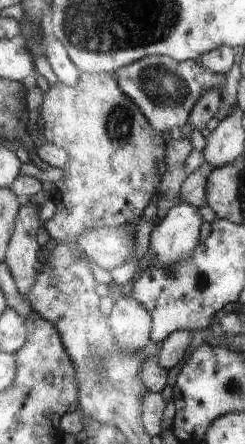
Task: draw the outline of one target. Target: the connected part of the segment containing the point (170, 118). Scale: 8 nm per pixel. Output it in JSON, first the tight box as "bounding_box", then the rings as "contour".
{"bounding_box":[114,56,227,132],"contour":[[[147,56],[114,73],[124,94],[135,101],[156,130],[169,132],[174,126],[182,128],[190,121],[195,105],[208,90],[223,90],[227,75],[212,74],[196,60],[177,61],[167,56]]]}

